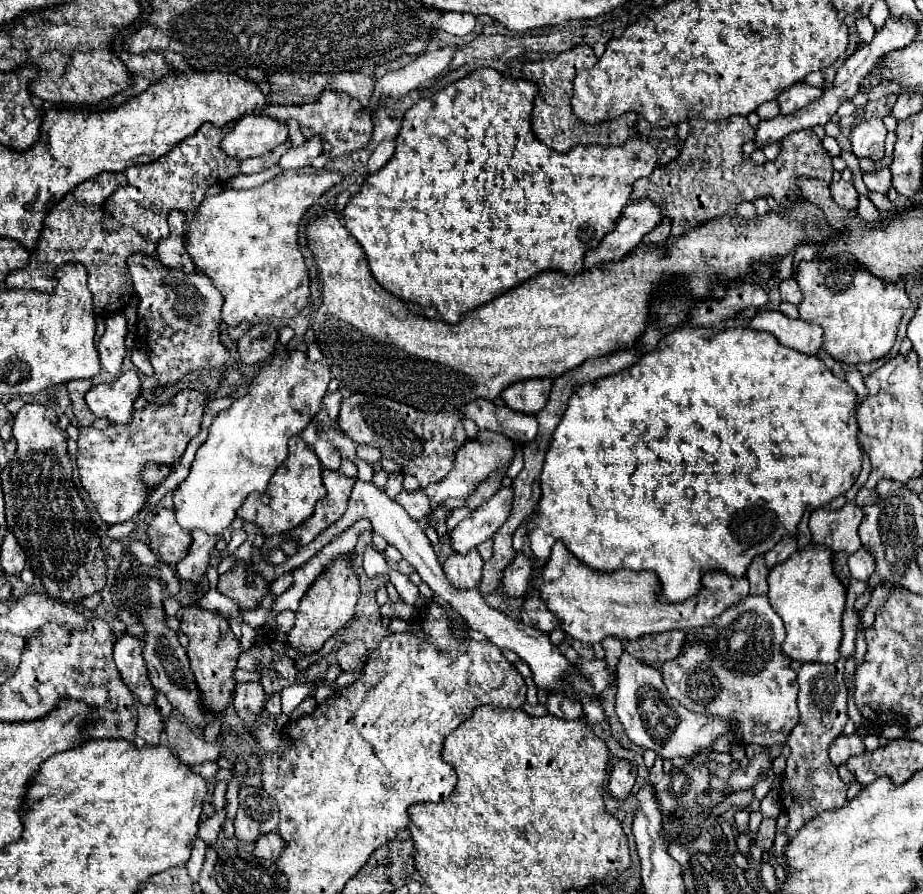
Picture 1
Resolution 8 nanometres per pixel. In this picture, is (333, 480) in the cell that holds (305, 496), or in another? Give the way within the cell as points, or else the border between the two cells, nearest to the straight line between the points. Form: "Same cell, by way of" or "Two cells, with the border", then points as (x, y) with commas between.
Two cells, with the border (288, 532), (292, 532), (303, 521), (309, 519), (315, 512), (316, 504), (325, 498), (326, 489), (321, 477), (322, 468)

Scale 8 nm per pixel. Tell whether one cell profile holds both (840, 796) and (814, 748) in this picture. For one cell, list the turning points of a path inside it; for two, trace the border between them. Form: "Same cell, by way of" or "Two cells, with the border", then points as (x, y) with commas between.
Same cell, by way of (834, 777)

